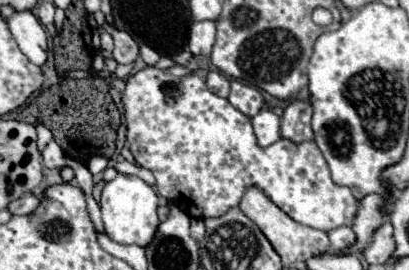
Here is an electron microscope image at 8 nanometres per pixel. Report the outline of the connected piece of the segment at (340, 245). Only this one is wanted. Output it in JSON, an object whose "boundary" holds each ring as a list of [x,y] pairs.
{"boundary":[[[337,227],[337,229],[329,231],[327,235],[329,235],[329,241],[331,241],[331,251],[337,251],[337,253],[349,249],[357,241],[351,227]]]}

